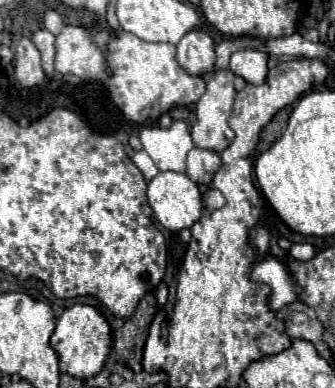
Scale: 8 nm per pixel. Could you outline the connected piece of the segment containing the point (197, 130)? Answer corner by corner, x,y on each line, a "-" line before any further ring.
230,69
216,71
206,87
206,93
196,103
196,123
192,125
192,141
196,147
224,151
234,139
228,125
236,99
234,73

